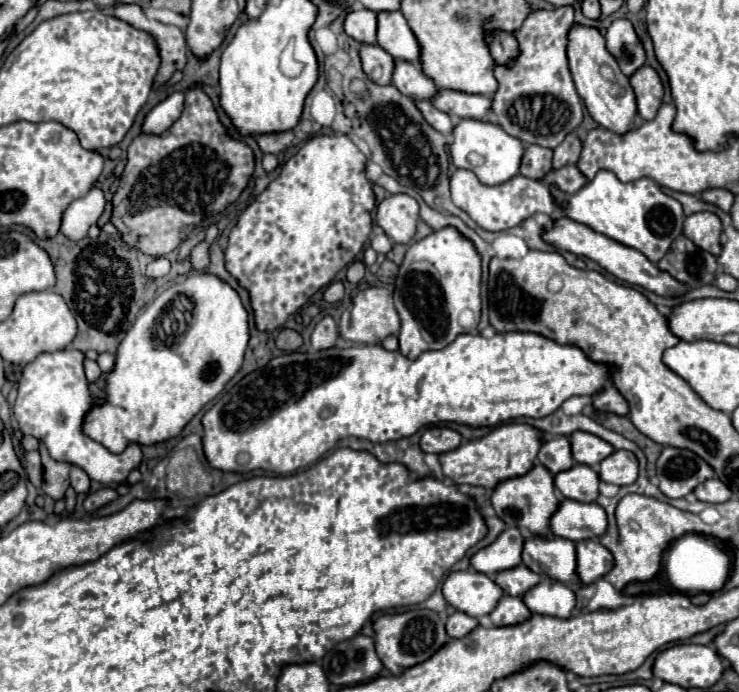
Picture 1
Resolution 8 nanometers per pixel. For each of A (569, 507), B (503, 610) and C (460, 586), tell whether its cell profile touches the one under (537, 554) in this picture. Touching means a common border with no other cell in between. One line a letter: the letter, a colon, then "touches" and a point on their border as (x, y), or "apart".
A: touches (564, 538)
B: apart
C: apart

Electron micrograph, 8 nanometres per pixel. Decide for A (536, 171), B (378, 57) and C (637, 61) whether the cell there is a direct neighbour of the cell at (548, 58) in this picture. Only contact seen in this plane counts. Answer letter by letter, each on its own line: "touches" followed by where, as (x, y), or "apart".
A: touches (540, 146)
B: apart
C: apart

